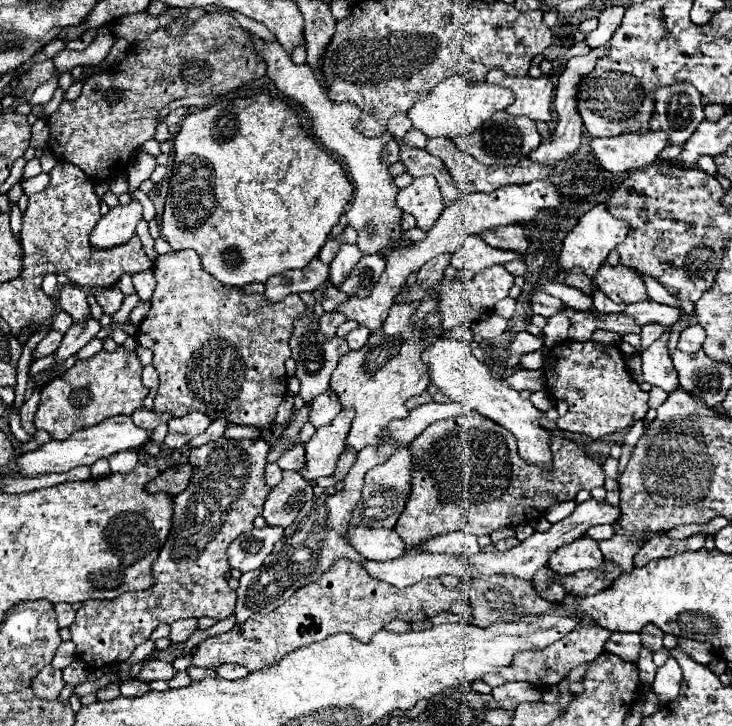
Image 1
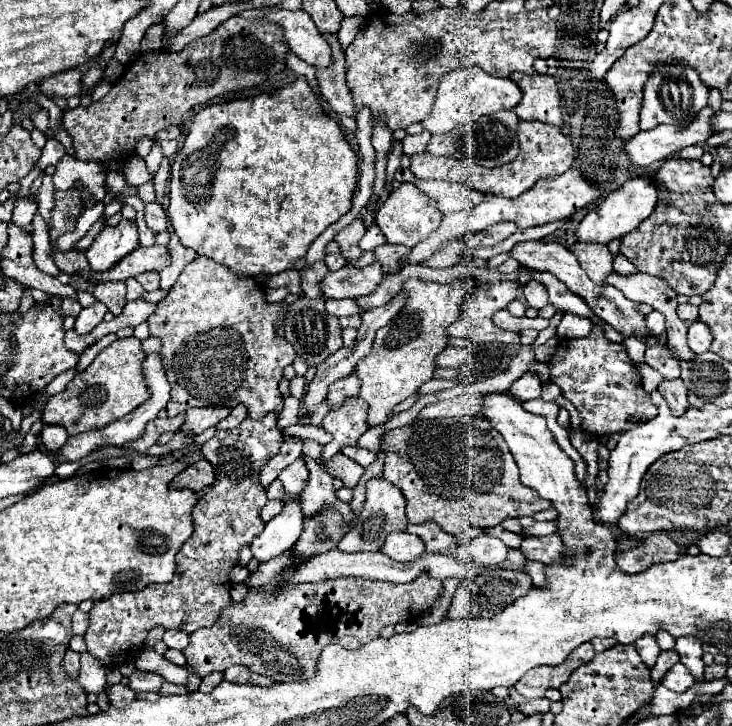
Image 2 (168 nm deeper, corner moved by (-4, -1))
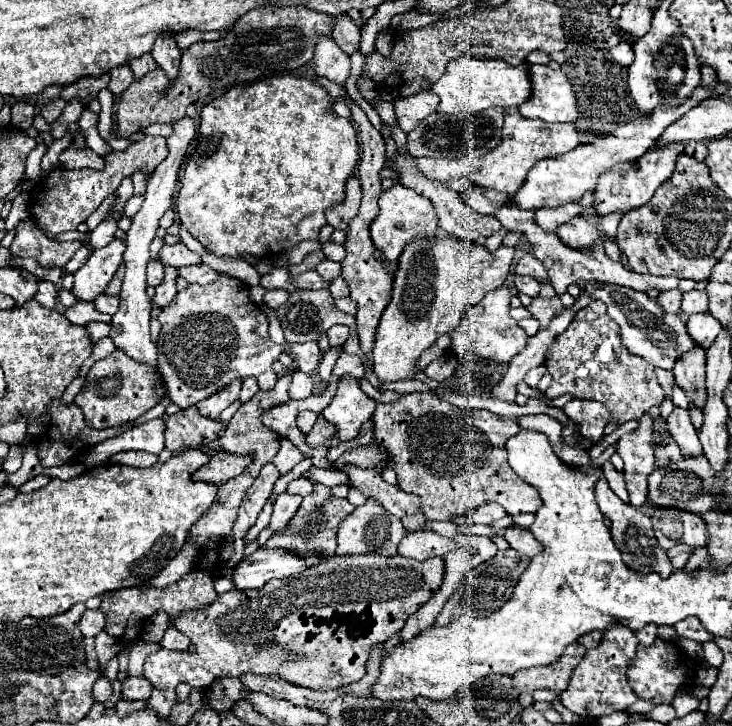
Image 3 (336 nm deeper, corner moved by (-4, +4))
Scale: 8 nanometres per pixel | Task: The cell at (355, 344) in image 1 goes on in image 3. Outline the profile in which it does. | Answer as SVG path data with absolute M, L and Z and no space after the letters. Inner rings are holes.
M334 325L334 327L328 331L330 345L336 347L336 345L340 345L340 343L346 343L348 335L350 335L350 329L348 329L346 325Z

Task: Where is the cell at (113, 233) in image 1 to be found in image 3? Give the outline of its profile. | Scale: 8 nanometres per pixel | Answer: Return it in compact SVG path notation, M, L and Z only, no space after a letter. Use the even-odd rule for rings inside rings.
M114 237L106 247L92 251L88 261L74 273L72 293L82 301L94 301L94 297L104 293L106 285L122 263L124 249L126 241Z

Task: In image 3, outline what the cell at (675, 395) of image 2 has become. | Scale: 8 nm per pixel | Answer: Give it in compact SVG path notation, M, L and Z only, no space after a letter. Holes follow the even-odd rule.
M674 407L674 411L666 417L666 423L668 423L668 433L680 445L682 455L692 457L692 455L700 455L702 453L702 445L698 441L698 431L694 429L694 425L690 421L688 409Z

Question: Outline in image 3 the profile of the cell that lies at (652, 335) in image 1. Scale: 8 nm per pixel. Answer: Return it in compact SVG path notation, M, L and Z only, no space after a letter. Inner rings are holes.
M678 289L664 291L658 295L658 305L664 309L664 313L678 313L680 301L682 301L682 293Z

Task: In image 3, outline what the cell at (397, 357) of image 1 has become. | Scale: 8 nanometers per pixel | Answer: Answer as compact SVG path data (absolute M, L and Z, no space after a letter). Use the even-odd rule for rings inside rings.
M436 235L436 237L418 237L404 249L404 253L398 259L398 273L394 277L394 289L392 289L392 301L384 309L382 319L376 329L376 341L372 349L372 367L378 377L378 381L384 383L394 383L394 381L408 381L414 379L414 375L420 371L418 369L418 359L420 355L436 343L436 339L444 333L452 333L452 329L458 325L462 315L466 313L468 307L476 305L482 297L496 287L500 287L510 271L514 257L514 249L500 247L494 253L486 253L485 246L478 245L470 241L460 241L450 235Z

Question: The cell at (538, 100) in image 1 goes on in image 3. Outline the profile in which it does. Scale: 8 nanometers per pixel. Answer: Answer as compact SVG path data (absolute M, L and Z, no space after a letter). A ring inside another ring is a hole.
M530 65L528 77L532 83L532 95L518 107L524 117L548 123L576 121L576 97L562 71L554 71L548 65Z

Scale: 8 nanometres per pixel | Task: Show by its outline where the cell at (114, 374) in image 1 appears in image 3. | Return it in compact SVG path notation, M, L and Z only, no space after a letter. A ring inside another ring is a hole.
M114 349L106 359L92 365L82 391L74 399L74 405L82 409L88 427L110 429L134 421L136 417L152 409L164 395L164 389L156 389L156 385L162 385L158 373L152 373L152 369L144 369L144 365L132 361L122 349Z

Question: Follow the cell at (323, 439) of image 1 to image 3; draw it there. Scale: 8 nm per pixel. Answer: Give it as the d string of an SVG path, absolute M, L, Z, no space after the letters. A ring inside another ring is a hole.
M342 377L330 405L320 413L328 423L336 425L340 441L350 441L360 427L374 415L376 401L366 397L354 377Z

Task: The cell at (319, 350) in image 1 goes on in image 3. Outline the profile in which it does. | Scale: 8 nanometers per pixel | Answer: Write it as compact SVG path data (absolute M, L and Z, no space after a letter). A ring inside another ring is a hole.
M296 289L296 291L290 293L288 301L278 309L276 315L278 315L280 325L282 325L282 329L284 329L286 341L290 341L290 343L318 341L320 335L326 333L326 331L328 331L332 325L336 325L336 323L352 323L352 331L356 329L356 321L334 307L334 299L330 297L328 289L320 289L320 291Z

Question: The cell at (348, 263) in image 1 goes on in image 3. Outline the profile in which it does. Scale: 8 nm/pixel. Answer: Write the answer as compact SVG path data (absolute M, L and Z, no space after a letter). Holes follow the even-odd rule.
M350 177L348 185L346 185L346 199L340 205L334 205L332 209L328 209L328 213L326 213L328 225L332 225L334 229L340 229L340 231L348 231L350 221L358 215L360 201L362 201L360 181L356 177Z

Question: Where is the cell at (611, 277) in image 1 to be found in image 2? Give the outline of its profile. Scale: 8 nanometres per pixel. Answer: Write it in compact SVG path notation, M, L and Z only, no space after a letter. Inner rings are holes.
M576 242L576 244L568 246L568 248L572 250L572 254L576 256L576 260L586 270L586 274L588 274L588 278L592 282L604 282L606 276L614 272L612 254L608 252L606 246Z

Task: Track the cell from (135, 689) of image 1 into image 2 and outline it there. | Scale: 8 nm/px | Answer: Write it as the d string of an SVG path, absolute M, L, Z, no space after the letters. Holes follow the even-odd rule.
M124 684L110 686L108 692L106 692L106 696L108 696L108 702L112 706L126 706L126 704L130 704L130 702L136 700L136 692L130 686L124 686Z

